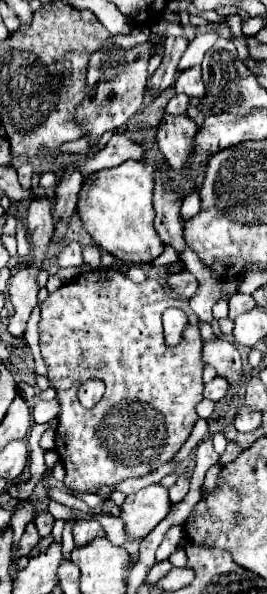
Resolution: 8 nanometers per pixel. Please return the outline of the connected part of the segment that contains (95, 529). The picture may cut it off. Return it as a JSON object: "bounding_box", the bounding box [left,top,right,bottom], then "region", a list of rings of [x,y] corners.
{"bounding_box":[72,520,104,546],"region":[[[78,520],[72,526],[72,534],[74,534],[74,544],[76,546],[86,546],[96,538],[104,538],[104,530],[96,520]]]}

